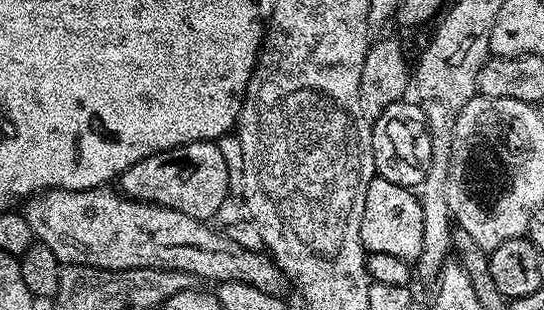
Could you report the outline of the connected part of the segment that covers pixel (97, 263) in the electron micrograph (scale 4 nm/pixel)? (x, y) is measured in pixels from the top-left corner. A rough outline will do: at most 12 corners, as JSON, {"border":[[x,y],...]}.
{"border":[[113,187],[24,202],[62,266],[170,269],[280,294],[281,266]]}

